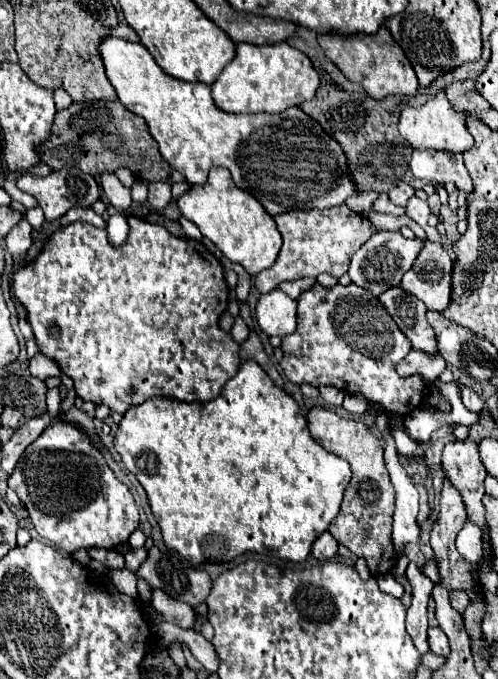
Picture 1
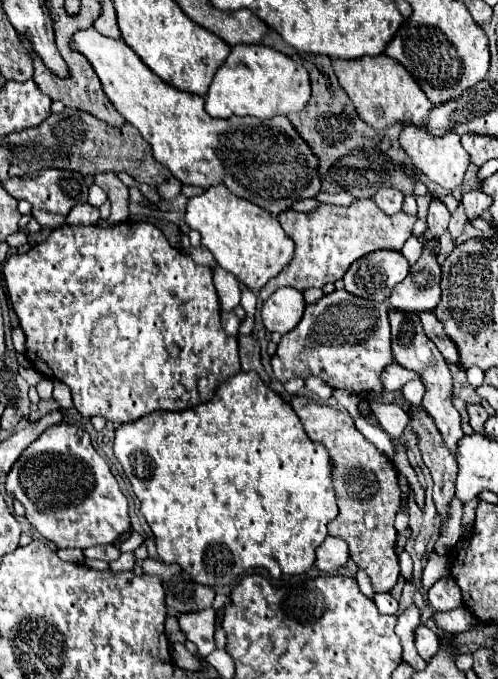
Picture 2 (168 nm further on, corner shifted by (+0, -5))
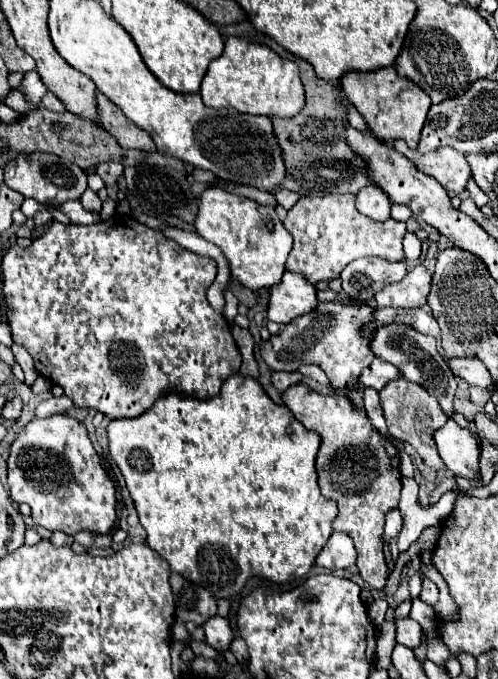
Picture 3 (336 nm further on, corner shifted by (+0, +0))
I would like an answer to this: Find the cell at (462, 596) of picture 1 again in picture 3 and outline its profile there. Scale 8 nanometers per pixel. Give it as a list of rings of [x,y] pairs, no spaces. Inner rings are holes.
[[[422,577],[422,591],[420,591],[418,597],[420,597],[420,601],[424,601],[426,605],[434,607],[436,601],[438,601],[438,587],[436,587],[430,579]]]

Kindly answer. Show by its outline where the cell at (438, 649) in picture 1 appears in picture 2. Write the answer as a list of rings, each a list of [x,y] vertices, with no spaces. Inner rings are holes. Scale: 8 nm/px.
[[[418,626],[416,630],[416,650],[424,660],[430,660],[436,656],[440,648],[440,638],[434,630],[430,630],[428,626]]]

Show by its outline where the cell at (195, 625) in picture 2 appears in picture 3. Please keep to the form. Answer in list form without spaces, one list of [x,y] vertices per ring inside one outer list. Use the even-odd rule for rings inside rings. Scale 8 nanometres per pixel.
[[[212,617],[204,625],[206,631],[206,643],[212,645],[218,651],[228,651],[234,641],[234,631],[230,627],[230,621],[224,617]]]

